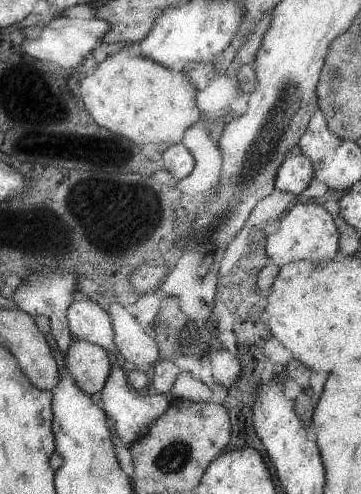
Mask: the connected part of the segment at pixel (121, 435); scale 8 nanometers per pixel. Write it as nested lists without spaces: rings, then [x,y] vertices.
[[[112,366],[109,374],[105,379],[103,388],[100,390],[100,400],[102,411],[107,414],[107,417],[115,423],[115,440],[113,440],[114,452],[116,459],[121,467],[121,470],[132,478],[133,465],[132,458],[129,452],[130,444],[133,441],[140,439],[141,435],[146,433],[146,430],[153,424],[153,421],[165,412],[171,398],[163,393],[151,393],[151,395],[143,391],[136,391],[129,386],[126,371],[121,366]]]

